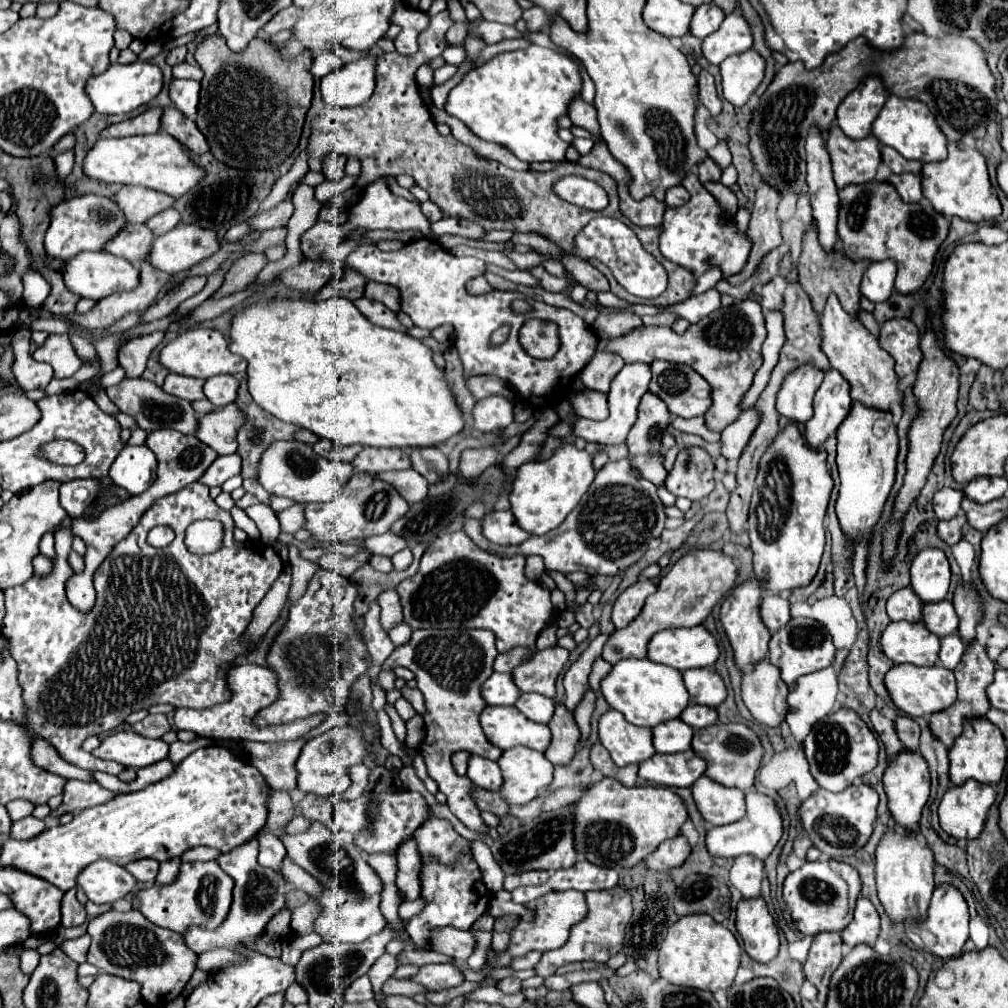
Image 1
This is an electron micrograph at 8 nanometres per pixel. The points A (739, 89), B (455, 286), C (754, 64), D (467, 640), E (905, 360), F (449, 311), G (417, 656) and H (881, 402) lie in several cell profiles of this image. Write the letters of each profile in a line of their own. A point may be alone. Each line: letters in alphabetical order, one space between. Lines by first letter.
A C
B F
D G
E
H

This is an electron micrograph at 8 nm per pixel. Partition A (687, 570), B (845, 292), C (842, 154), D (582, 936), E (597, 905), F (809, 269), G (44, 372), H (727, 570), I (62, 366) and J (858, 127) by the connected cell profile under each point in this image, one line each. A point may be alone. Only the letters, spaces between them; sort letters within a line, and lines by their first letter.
A H
B F
C
D E
G
I
J

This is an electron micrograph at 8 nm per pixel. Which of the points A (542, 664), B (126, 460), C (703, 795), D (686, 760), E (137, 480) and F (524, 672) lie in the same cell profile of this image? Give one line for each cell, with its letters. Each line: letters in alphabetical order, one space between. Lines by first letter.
A F
B E
C
D

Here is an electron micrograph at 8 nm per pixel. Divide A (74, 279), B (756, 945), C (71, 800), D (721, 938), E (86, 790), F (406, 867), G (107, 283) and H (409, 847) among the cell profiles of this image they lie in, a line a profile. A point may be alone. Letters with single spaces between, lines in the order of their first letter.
A G
B
C E
D
F H

